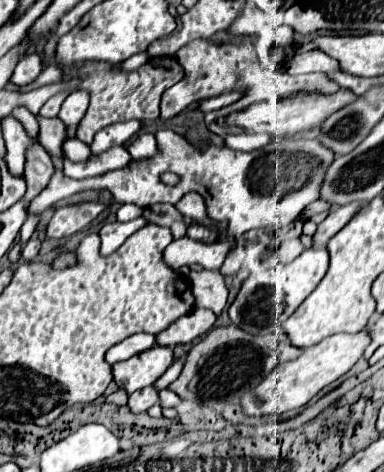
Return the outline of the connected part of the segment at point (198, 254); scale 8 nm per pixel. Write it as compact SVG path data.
M180 237L166 247L166 263L174 271L194 263L202 265L204 269L220 269L228 251L230 251L230 245L224 241L204 243L190 237Z

